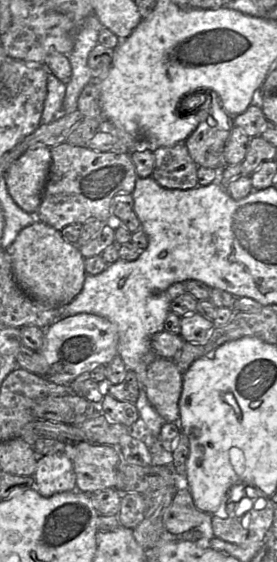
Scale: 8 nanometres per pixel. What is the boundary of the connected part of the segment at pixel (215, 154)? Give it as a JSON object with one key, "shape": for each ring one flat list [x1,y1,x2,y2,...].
{"shape":[[208,94,209,116,197,126,184,144,199,167,221,171,227,165,224,149,234,127,233,116,222,109,216,94]]}

